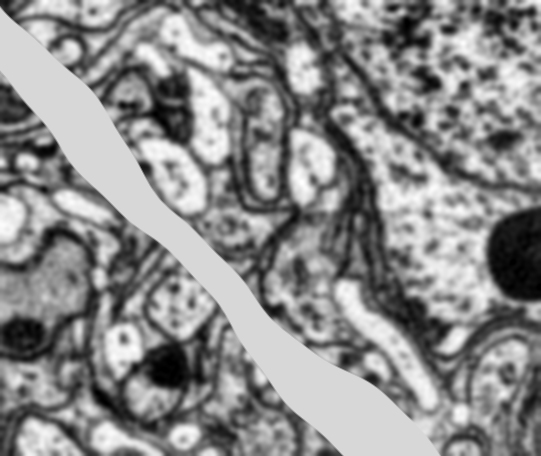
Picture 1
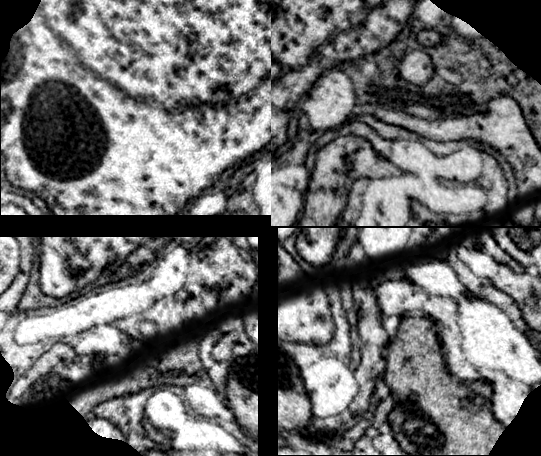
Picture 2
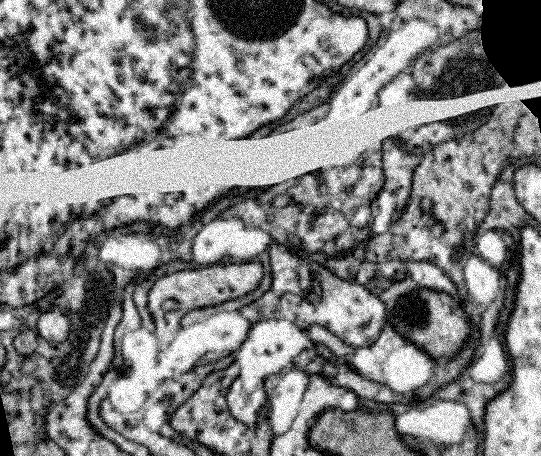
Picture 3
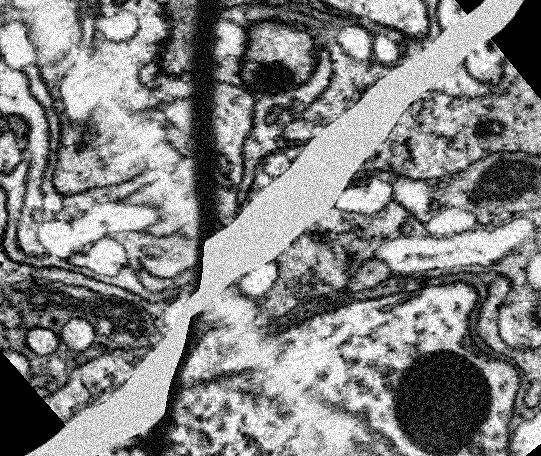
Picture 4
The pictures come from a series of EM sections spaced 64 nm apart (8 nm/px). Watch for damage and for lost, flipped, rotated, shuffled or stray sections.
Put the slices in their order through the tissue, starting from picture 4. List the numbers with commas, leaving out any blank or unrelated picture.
4, 3, 1, 2

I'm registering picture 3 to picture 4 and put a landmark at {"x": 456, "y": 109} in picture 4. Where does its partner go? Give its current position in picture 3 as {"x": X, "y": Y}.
{"x": 483, "y": 185}

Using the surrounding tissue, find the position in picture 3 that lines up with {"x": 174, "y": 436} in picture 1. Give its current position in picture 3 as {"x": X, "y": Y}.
{"x": 482, "y": 292}

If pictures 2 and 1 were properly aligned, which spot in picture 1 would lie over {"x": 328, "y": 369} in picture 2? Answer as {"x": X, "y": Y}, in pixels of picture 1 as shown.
{"x": 132, "y": 337}

